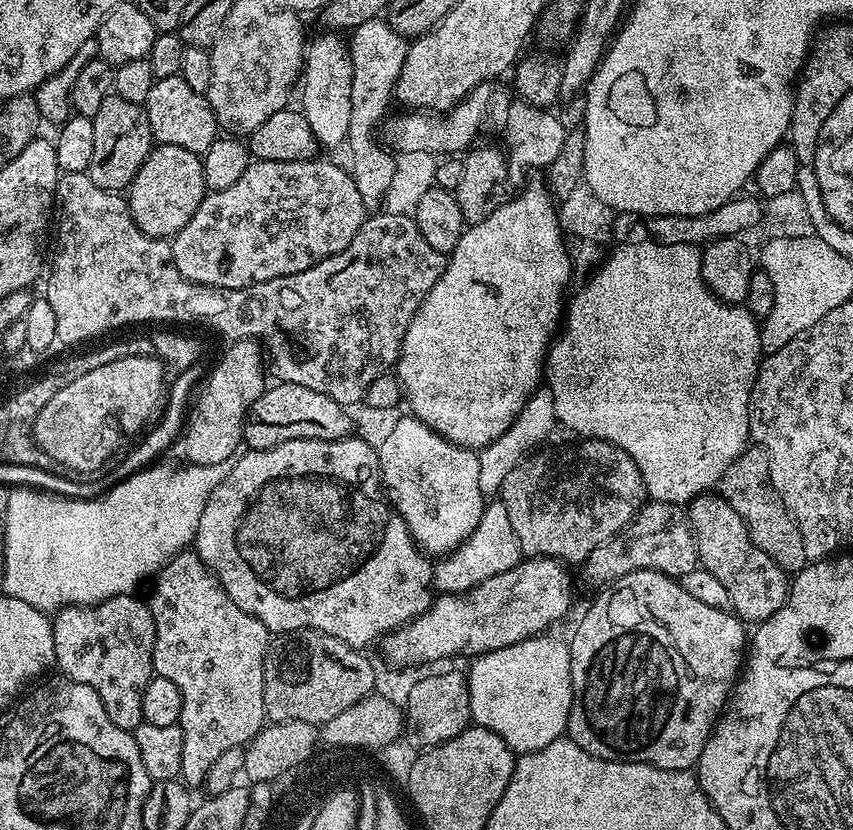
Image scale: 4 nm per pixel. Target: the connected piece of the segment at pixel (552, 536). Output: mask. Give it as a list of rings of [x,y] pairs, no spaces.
[[[591,438],[581,439],[580,444],[576,444],[573,448],[568,448],[560,457],[555,460],[552,456],[536,456],[538,454],[529,455],[520,461],[520,464],[514,466],[514,470],[507,475],[506,480],[502,482],[502,486],[498,493],[499,503],[506,506],[506,512],[510,517],[510,526],[514,528],[515,537],[518,538],[521,553],[528,558],[533,556],[550,556],[563,563],[569,565],[577,565],[584,562],[595,548],[602,542],[606,542],[611,536],[617,536],[624,527],[636,516],[637,512],[644,507],[646,503],[646,493],[644,483],[642,482],[642,474],[638,470],[638,466],[630,458],[630,454],[623,452],[618,446],[614,446],[605,440],[594,440]]]

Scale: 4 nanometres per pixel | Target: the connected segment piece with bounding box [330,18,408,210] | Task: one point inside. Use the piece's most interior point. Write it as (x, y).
(377, 51)

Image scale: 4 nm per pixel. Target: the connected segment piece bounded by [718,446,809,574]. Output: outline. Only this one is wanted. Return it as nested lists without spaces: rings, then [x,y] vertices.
[[[749,446],[737,460],[726,466],[718,485],[718,495],[726,502],[730,502],[734,514],[738,514],[738,518],[742,518],[742,522],[748,525],[752,544],[758,546],[762,554],[774,558],[774,562],[783,572],[798,573],[809,563],[796,519],[782,502],[778,490],[774,490],[770,478],[770,462],[763,448]]]

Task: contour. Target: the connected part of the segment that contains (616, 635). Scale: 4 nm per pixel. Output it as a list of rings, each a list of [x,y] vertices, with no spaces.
[[[634,570],[634,574],[626,574],[613,584],[607,585],[599,593],[600,596],[584,612],[584,617],[576,624],[576,633],[568,644],[570,654],[570,674],[572,675],[572,705],[568,715],[567,739],[574,741],[582,750],[603,760],[629,760],[639,764],[653,764],[662,770],[687,772],[695,769],[700,761],[702,750],[712,733],[717,720],[720,719],[732,689],[742,672],[746,660],[745,621],[731,611],[714,610],[714,606],[706,606],[698,598],[694,598],[680,585],[679,579],[667,576],[654,570]]]

